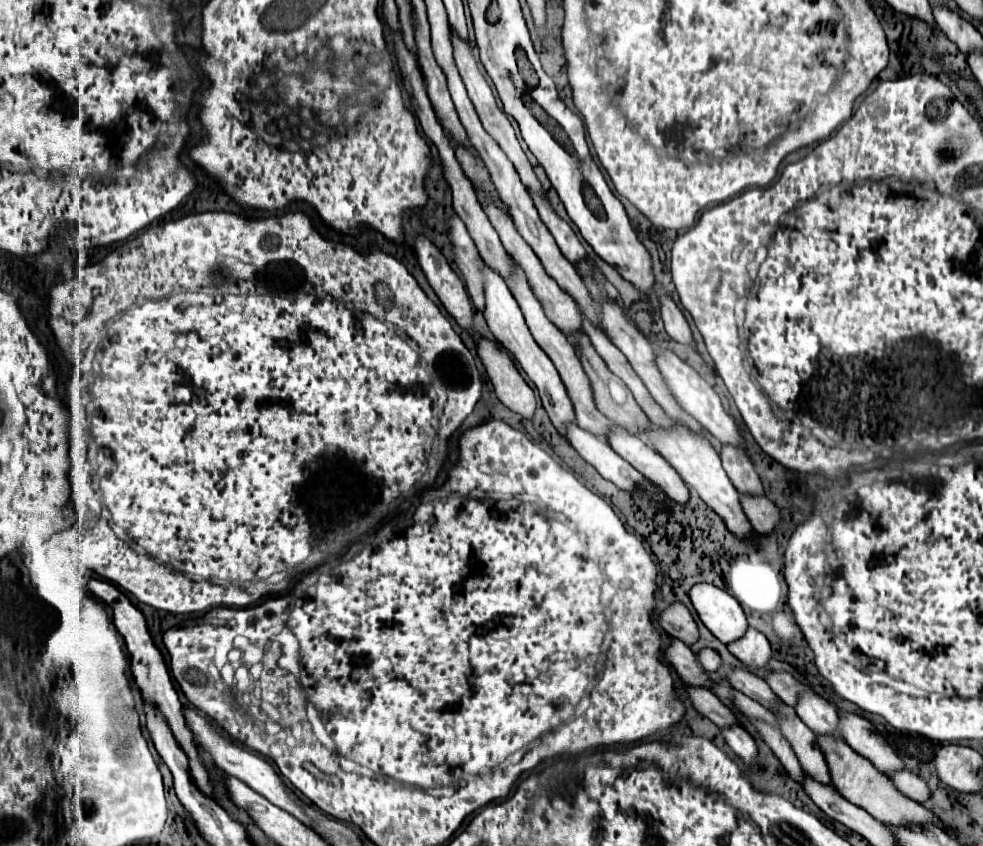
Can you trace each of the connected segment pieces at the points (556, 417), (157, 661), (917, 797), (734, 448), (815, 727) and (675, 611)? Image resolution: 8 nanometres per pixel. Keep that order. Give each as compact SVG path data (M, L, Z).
M482 263L482 273L484 273L484 297L486 297L484 319L490 327L490 331L502 343L502 347L516 359L516 363L526 371L530 381L536 385L536 389L540 393L540 399L542 399L542 405L548 411L554 427L564 435L564 425L568 421L574 421L574 409L572 409L572 403L566 395L566 389L560 381L560 375L558 375L556 367L552 365L550 357L542 349L538 349L538 343L534 341L530 329L526 327L522 311L520 311L518 303L514 301L512 293L508 291L504 279L498 273L494 273L494 269L490 269L490 265L486 265L486 263Z
M86 577L84 579L84 585L88 589L88 593L92 593L94 597L98 597L100 601L104 601L110 609L112 609L112 617L114 617L114 625L118 629L118 633L124 637L126 641L126 647L128 647L128 653L130 653L130 669L132 669L132 675L136 679L136 685L142 689L142 695L148 699L148 701L154 701L158 703L162 715L166 717L168 725L172 727L174 731L174 737L176 741L180 743L180 747L186 751L188 759L190 759L190 775L194 779L194 783L198 785L198 789L206 795L212 797L212 781L210 781L210 773L202 767L200 763L200 757L198 757L198 745L194 743L194 737L190 735L190 731L186 729L186 723L184 723L184 717L182 717L182 703L178 699L178 693L170 681L170 675L168 675L168 669L164 665L164 659L160 655L160 651L154 647L152 643L152 637L148 633L148 627L146 627L146 621L144 621L144 615L130 603L130 599L118 589L114 587L112 583L108 583L106 579L98 579L98 577Z
M902 769L902 773L890 773L888 777L894 783L894 787L900 793L906 793L906 797L910 797L912 801L922 803L922 801L926 801L930 797L930 789L928 789L926 781L920 779L918 775L914 775L912 771Z
M722 445L720 447L720 459L726 475L730 477L732 485L746 495L760 495L762 483L760 477L754 471L754 465L750 457L744 453L742 445Z
M802 683L802 689L798 693L798 703L796 703L796 713L798 717L814 731L814 733L830 733L840 737L838 733L838 715L836 707L822 699L812 687Z
M674 601L672 605L668 605L660 617L658 617L660 627L668 633L678 637L680 641L684 641L686 645L692 645L698 639L698 629L696 623L690 615L690 611L686 609L686 605L682 605L680 601Z

